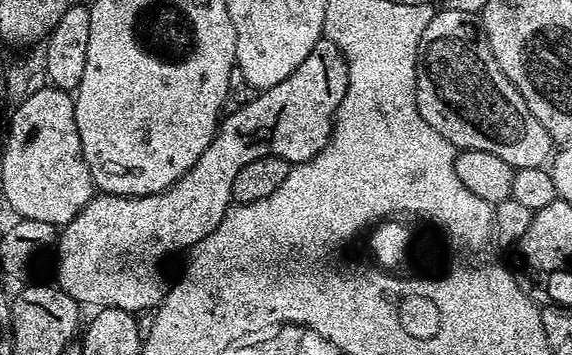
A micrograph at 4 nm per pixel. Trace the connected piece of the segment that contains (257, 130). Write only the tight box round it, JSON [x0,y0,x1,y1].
[54,39,348,315]

